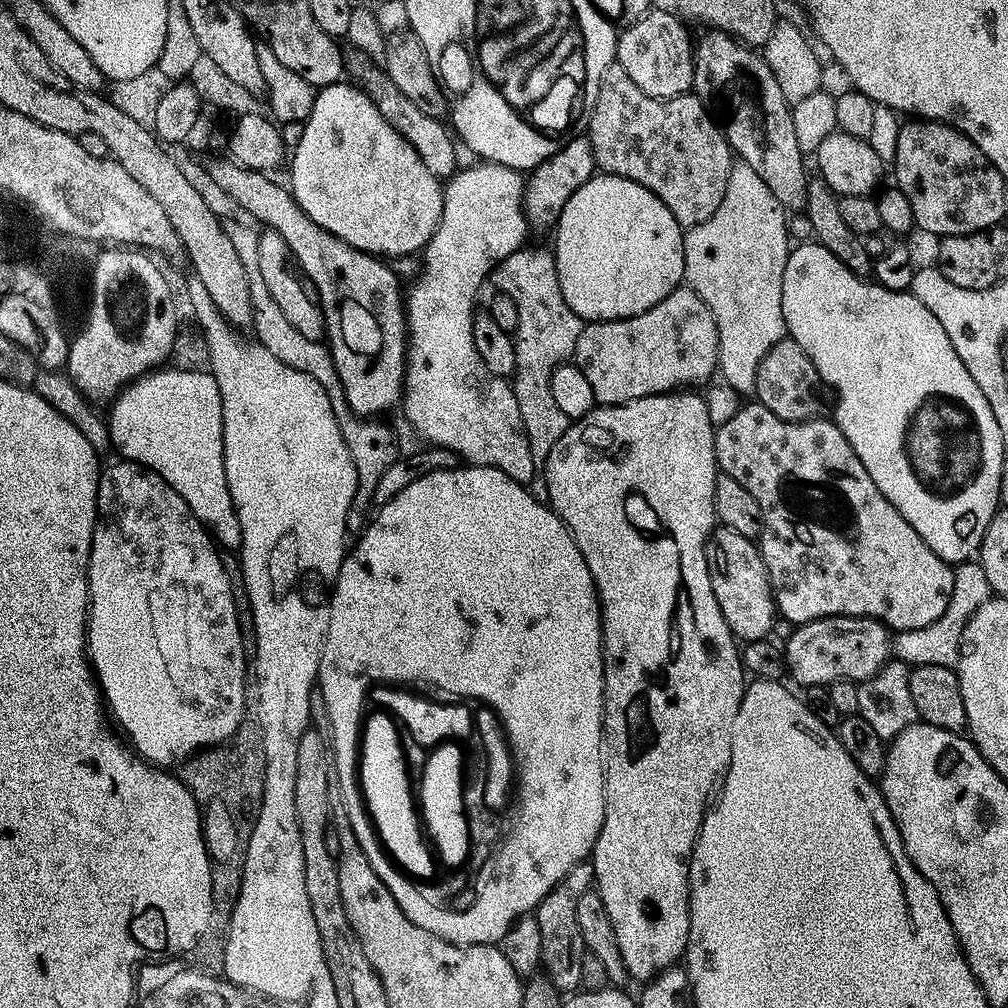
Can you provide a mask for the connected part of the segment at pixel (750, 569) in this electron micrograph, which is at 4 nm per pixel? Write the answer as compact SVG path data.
M717 527L708 537L708 569L712 572L710 582L714 586L714 598L718 598L722 618L726 618L737 641L765 639L772 623L778 620L778 613L768 568L762 562L757 541L751 536L738 534L738 530Z

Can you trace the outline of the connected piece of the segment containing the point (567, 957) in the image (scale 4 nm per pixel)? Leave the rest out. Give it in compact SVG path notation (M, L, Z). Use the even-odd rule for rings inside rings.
M591 863L575 864L570 874L566 874L566 878L562 878L562 882L558 882L558 886L550 890L550 894L546 894L534 910L538 930L542 930L540 958L543 971L564 994L575 993L580 988L582 958L586 949L582 942L582 930L578 930L578 898L593 887L595 879Z

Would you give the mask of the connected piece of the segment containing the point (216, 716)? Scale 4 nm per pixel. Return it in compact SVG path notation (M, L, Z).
M121 459L119 463L109 468L107 465L101 471L98 482L96 525L88 559L88 658L107 711L115 727L126 737L132 751L157 768L172 770L175 764L183 765L189 758L209 748L228 743L240 731L245 723L244 691L250 688L250 660L244 657L246 638L238 626L230 578L208 529L157 472L151 472L130 460Z

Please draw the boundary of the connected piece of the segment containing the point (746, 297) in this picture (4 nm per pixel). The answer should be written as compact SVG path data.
M736 162L732 165L732 173L728 179L726 194L722 198L722 206L718 206L718 210L714 210L714 214L710 218L706 218L706 222L689 228L684 233L683 283L687 287L693 288L698 294L698 298L702 298L702 302L706 302L706 306L710 306L710 314L714 314L714 322L718 326L718 346L720 347L718 350L718 372L721 377L724 375L725 382L736 392L755 393L758 366L762 362L762 358L766 358L768 351L786 336L784 319L782 318L782 274L786 270L790 243L788 244L788 224L784 221L784 216L786 217L785 209L780 207L780 201L776 199L776 196L770 194L766 182L762 182L762 178L758 178L758 174L754 174L754 170L750 170L750 166L746 166L743 162Z

